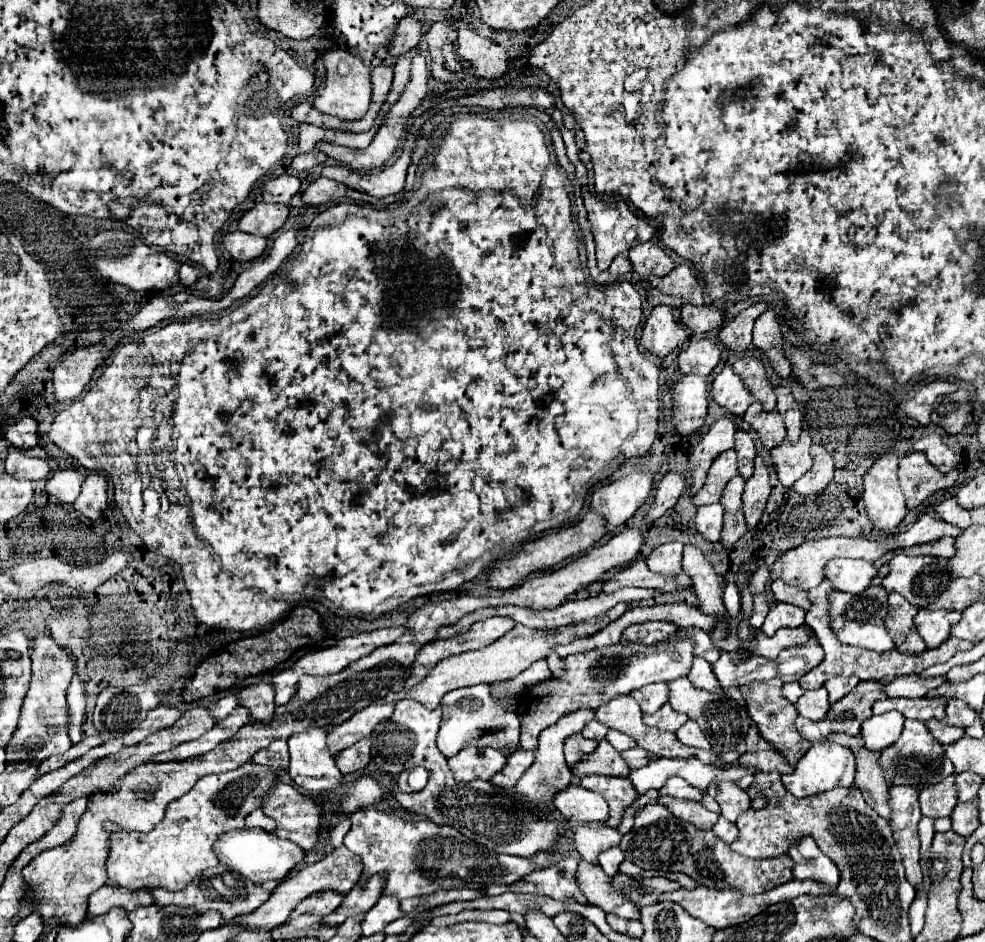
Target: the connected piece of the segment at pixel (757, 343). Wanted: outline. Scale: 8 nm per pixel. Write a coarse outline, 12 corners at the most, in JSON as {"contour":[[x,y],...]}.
{"contour":[[773,308],[753,330],[753,346],[763,350],[781,378],[791,374],[783,334]]}

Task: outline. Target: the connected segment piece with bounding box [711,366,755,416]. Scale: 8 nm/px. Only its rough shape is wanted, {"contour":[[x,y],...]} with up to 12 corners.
{"contour":[[725,366],[713,380],[717,404],[743,416],[755,402],[749,388]]}

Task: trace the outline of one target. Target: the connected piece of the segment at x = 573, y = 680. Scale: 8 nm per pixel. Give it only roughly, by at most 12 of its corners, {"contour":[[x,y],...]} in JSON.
{"contour":[[615,644],[565,658],[521,700],[521,748],[565,714],[689,674],[693,644]]}

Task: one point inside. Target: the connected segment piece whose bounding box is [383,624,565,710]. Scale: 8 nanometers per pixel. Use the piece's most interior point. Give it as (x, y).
(516, 651)

